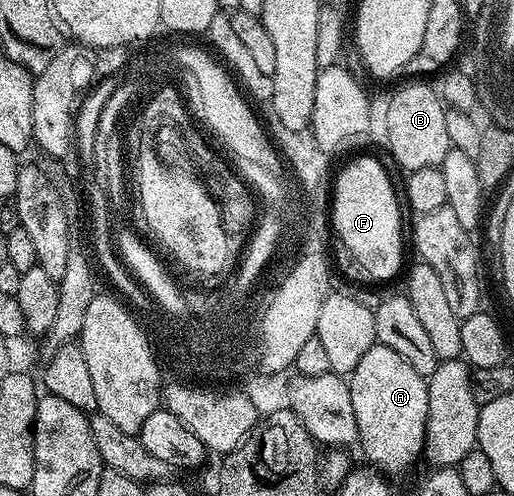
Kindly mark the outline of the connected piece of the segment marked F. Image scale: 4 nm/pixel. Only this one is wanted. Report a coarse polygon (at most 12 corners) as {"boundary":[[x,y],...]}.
{"boundary":[[362,155],[332,183],[332,231],[374,279],[402,267],[400,195]]}

